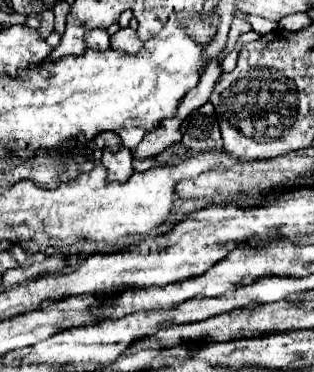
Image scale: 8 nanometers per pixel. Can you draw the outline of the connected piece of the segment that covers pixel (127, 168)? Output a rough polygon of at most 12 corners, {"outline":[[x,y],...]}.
{"outline":[[129,148],[103,152],[107,182],[127,182],[133,170]]}

